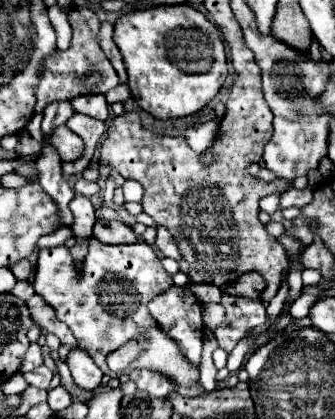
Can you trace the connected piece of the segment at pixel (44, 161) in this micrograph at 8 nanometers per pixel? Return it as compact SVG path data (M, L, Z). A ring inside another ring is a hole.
M43 146L41 156L33 162L33 168L37 170L37 178L39 178L39 184L43 186L43 190L61 208L61 220L63 220L63 224L65 226L71 226L73 224L73 214L71 214L71 210L67 206L73 200L75 192L63 180L63 174L61 174L61 158L57 158L57 150L49 150L49 146Z

